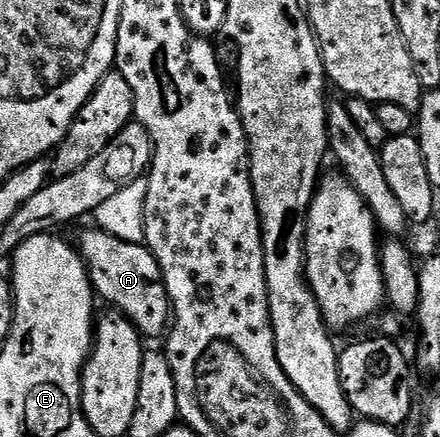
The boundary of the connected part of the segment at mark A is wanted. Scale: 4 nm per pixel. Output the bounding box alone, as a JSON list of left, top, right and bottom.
[78,229,170,339]

